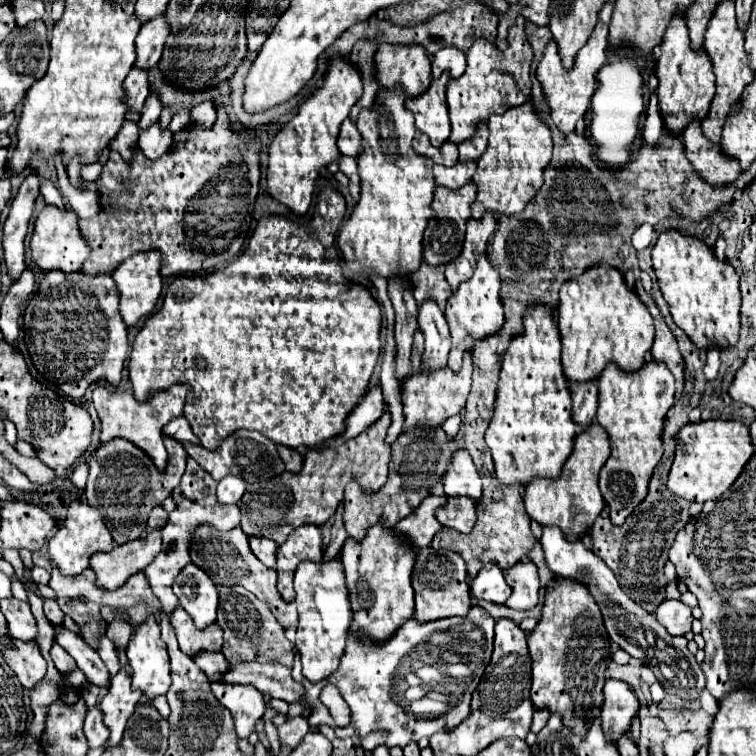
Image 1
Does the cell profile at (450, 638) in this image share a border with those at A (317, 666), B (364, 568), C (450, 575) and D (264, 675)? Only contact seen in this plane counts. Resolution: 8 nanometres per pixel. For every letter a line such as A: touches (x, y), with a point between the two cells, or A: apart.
A: touches (331, 674)
B: touches (384, 642)
C: touches (443, 619)
D: touches (298, 682)

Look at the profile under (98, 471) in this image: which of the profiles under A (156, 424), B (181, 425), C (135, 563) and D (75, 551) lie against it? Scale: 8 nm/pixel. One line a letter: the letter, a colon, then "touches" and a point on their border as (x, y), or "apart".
A: touches (142, 452)
B: touches (176, 440)
C: touches (127, 542)
D: touches (100, 516)

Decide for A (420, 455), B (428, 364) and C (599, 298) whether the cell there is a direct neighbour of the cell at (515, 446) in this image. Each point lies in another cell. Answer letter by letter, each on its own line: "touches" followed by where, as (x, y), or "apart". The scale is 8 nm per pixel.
A: apart
B: apart
C: touches (560, 349)

